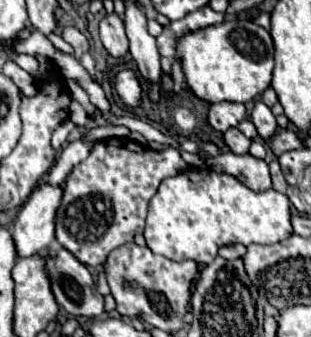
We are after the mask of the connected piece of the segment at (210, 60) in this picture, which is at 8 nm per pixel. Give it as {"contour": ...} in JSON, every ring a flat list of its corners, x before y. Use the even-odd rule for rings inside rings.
{"contour":[[230,20,186,32,176,42,174,60,180,62,188,88,206,102,250,102,272,80,274,46,268,30,252,20]]}

